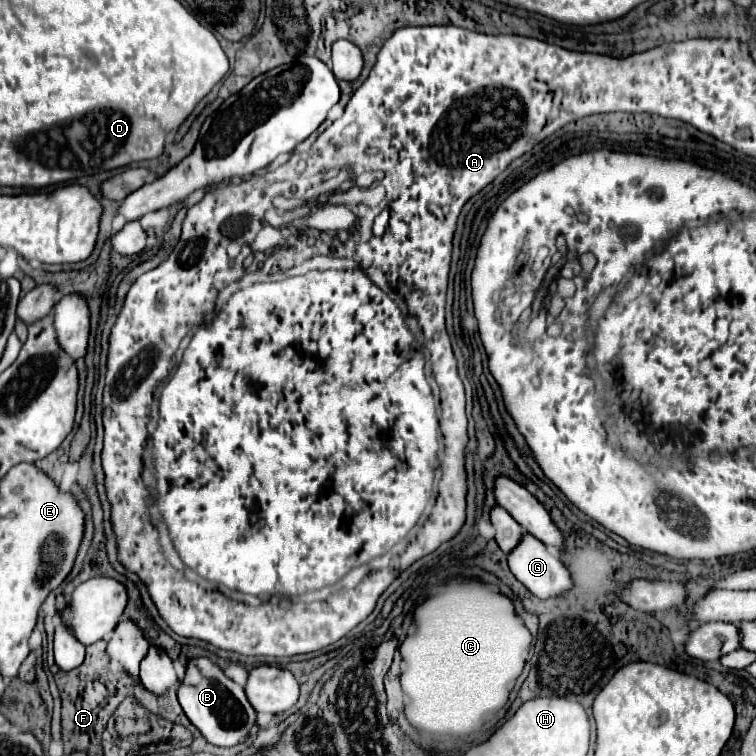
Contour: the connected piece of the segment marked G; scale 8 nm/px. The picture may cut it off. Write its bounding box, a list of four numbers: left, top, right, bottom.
[508,532,572,600]

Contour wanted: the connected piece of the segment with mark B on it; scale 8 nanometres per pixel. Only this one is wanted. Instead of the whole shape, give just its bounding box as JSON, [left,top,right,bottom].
[178,658,256,746]

